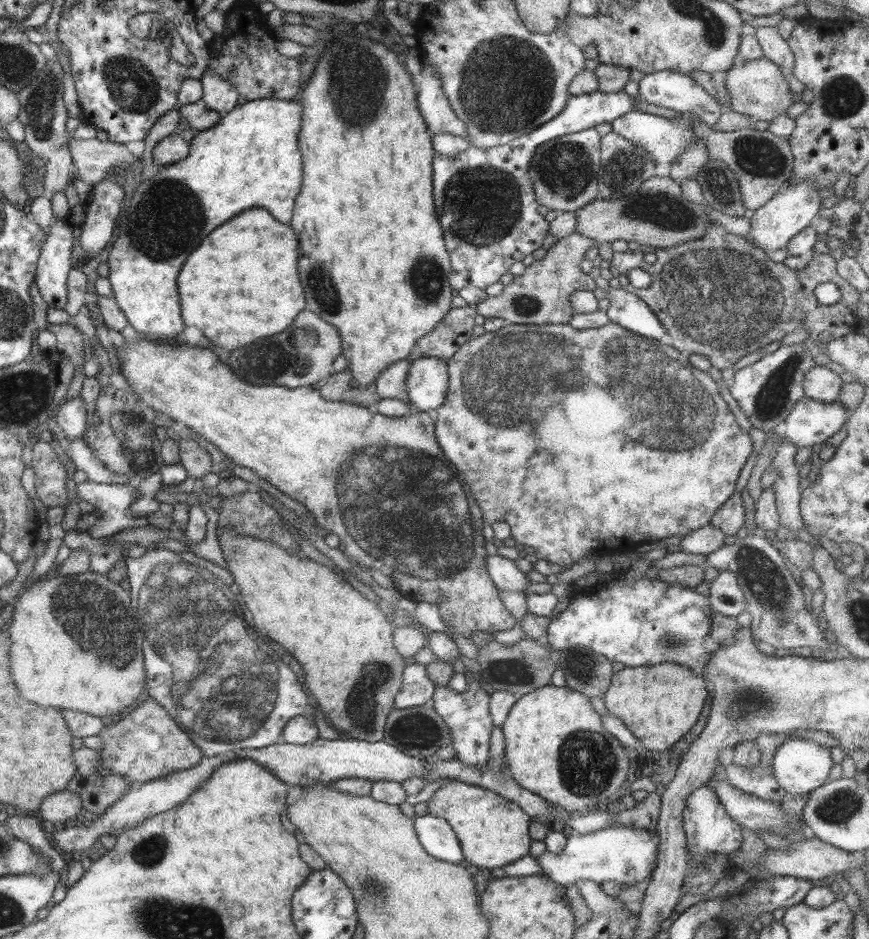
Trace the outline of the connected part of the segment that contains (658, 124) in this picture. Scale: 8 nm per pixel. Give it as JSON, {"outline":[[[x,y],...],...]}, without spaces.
{"outline":[[[632,111],[618,116],[610,123],[615,134],[641,147],[645,153],[649,153],[654,165],[663,163],[671,165],[675,161],[675,157],[685,151],[687,143],[698,140],[692,132],[692,128],[687,126],[691,119],[697,119],[696,116],[689,114],[689,112],[680,113],[679,116],[680,118],[677,116],[676,118],[665,118],[650,113]]]}

